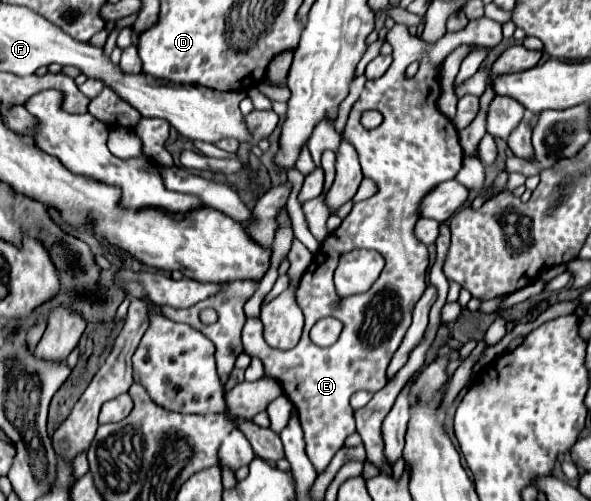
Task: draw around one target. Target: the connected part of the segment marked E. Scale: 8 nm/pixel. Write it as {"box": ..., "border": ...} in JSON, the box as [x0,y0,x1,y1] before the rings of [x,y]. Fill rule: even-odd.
{"box":[242,16,502,472],"border":[[[484,16],[470,20],[460,32],[444,34],[440,40],[428,44],[422,38],[412,36],[408,26],[394,24],[386,38],[394,48],[394,62],[384,76],[366,82],[344,128],[344,138],[354,144],[360,156],[362,174],[374,180],[378,190],[374,196],[354,202],[350,214],[334,232],[328,234],[324,244],[320,244],[314,262],[304,272],[296,292],[298,306],[306,318],[298,346],[288,352],[268,350],[272,354],[266,354],[260,319],[248,318],[242,330],[244,352],[258,356],[264,362],[264,372],[282,384],[284,394],[298,408],[306,454],[318,472],[330,464],[332,456],[344,446],[346,436],[356,430],[350,396],[356,390],[380,390],[386,386],[388,360],[392,360],[392,352],[400,346],[400,340],[412,320],[412,308],[426,288],[428,248],[416,240],[414,224],[420,218],[420,204],[424,196],[436,188],[436,184],[452,180],[458,174],[464,154],[456,126],[438,110],[438,98],[442,92],[442,60],[448,52],[462,44],[500,44],[502,26]],[[412,62],[420,62],[420,70],[412,80],[406,80],[404,72]],[[364,110],[378,110],[384,116],[384,122],[374,130],[366,130],[360,122]],[[366,246],[380,252],[386,266],[368,292],[342,300],[336,296],[333,281],[336,262],[342,254]],[[326,316],[338,318],[344,328],[334,346],[318,348],[308,338],[308,332]]]}

